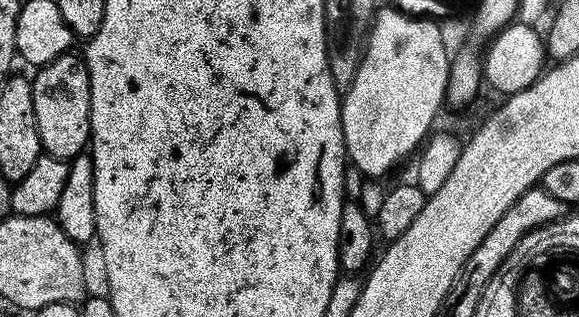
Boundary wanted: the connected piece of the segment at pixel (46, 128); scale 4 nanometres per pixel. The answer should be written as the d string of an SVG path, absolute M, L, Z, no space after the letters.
M69 52L58 56L53 62L47 62L45 66L35 71L36 78L31 79L32 99L34 100L34 120L38 128L41 151L55 158L75 160L77 156L85 153L92 137L92 125L90 124L90 76L88 75L88 63L79 53Z

